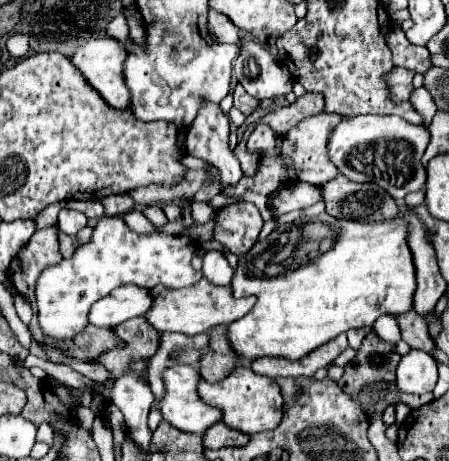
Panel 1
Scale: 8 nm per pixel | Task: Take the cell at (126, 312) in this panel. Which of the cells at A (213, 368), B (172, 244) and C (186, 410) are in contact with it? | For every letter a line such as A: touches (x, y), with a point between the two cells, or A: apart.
A: apart
B: touches (111, 291)
C: apart

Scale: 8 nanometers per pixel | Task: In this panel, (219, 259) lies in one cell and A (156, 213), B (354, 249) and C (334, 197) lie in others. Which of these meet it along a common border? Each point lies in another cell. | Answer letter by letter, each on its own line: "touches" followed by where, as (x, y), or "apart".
A: apart
B: touches (232, 276)
C: apart

